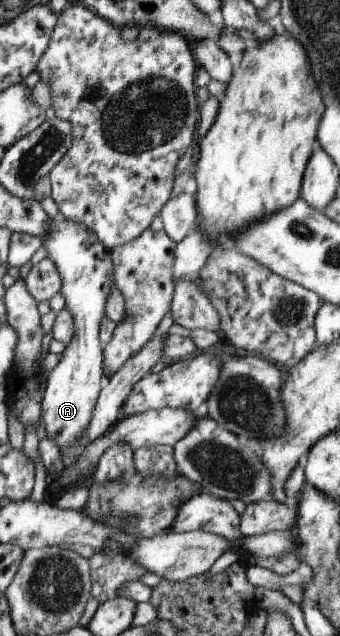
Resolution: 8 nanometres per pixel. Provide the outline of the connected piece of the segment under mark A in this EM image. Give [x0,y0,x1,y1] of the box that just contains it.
[41,217,114,450]

